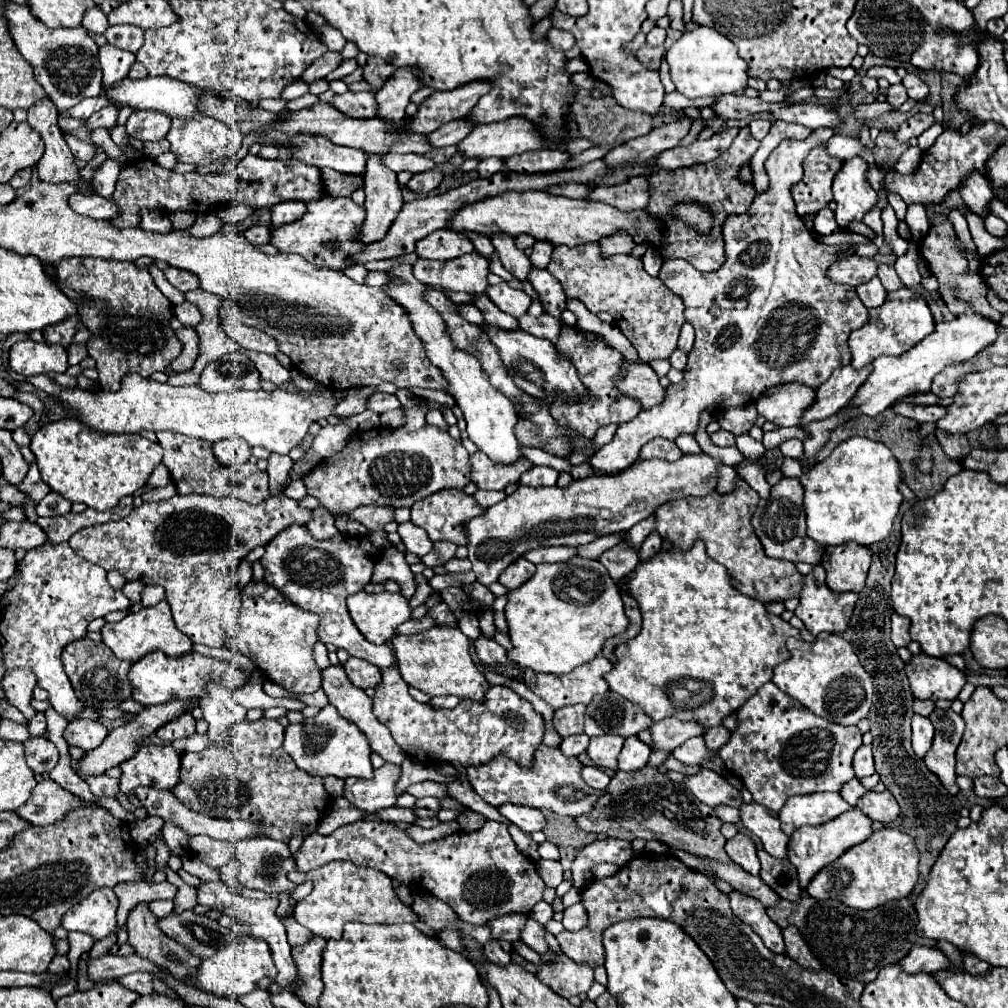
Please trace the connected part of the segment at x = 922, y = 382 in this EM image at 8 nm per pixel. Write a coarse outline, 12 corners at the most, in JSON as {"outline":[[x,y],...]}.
{"outline":[[966,311],[918,347],[874,359],[842,409],[876,417],[928,393],[944,365],[994,343],[996,323]]}

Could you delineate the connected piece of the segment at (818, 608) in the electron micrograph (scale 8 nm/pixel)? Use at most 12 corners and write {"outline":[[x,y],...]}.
{"outline":[[816,563],[794,615],[806,629],[844,633],[856,593],[834,593]]}

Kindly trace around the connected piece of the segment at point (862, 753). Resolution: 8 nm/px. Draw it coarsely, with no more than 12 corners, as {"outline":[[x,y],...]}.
{"outline":[[870,745],[858,747],[852,765],[858,779],[874,773]]}

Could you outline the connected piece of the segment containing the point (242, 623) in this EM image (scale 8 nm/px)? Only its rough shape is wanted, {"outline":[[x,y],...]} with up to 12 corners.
{"outline":[[264,581],[228,645],[292,695],[320,689],[318,615]]}

